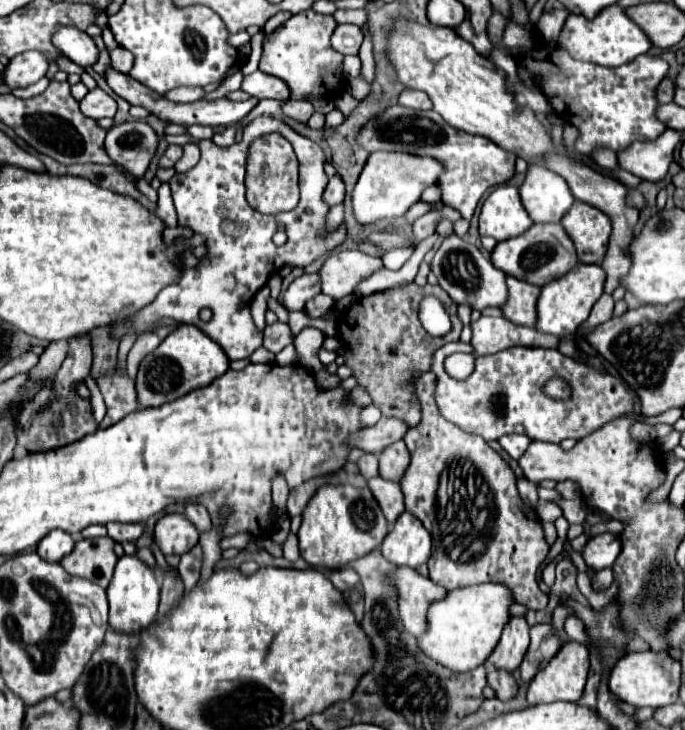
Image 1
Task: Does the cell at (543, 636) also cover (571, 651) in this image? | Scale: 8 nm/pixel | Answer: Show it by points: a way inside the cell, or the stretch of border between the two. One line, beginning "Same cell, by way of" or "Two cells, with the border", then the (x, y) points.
Two cells, with the border (528, 684), (530, 684), (533, 677), (542, 668), (549, 664), (549, 661), (564, 645), (564, 642)

